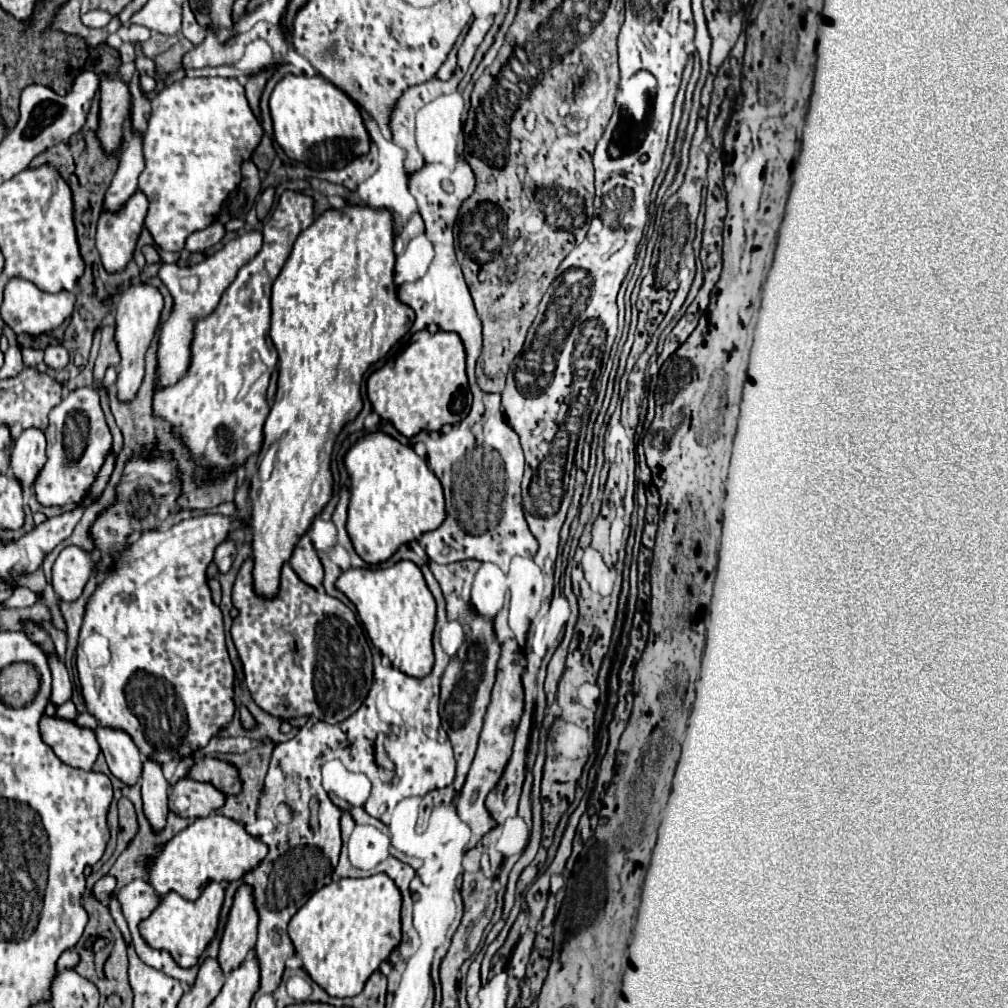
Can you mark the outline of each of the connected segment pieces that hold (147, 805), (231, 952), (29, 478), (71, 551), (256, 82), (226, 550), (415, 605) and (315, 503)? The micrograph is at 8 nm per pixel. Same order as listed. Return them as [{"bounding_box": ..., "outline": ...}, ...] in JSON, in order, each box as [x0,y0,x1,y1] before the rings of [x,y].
[{"bounding_box":[142,759,168,833],"outline":[[[150,759],[144,761],[142,769],[142,803],[144,815],[154,833],[164,831],[168,817],[168,781],[162,775],[162,767]]]},{"bounding_box":[218,885,258,975],"outline":[[[242,885],[234,895],[234,905],[228,917],[228,923],[224,927],[218,963],[224,975],[240,967],[244,959],[248,959],[250,951],[256,945],[256,925],[258,915],[252,903],[252,889],[248,885]]]},{"bounding_box":[12,429,46,487],"outline":[[[26,429],[14,443],[12,473],[24,487],[34,487],[46,465],[46,439],[40,429]]]},{"bounding_box":[52,547,92,601],"outline":[[[64,547],[52,567],[52,587],[60,601],[76,601],[92,575],[90,553],[80,547]]]},{"bounding_box":[246,67,274,121],"outline":[[[268,67],[268,69],[262,69],[260,73],[248,77],[248,81],[246,81],[246,99],[248,99],[248,103],[250,103],[250,109],[252,109],[254,115],[258,117],[258,121],[262,119],[262,117],[260,117],[260,95],[262,95],[264,85],[266,85],[266,81],[270,79],[272,73],[274,73],[274,69]]]},{"bounding_box":[214,539,236,573],"outline":[[[226,539],[226,541],[222,541],[222,543],[216,547],[214,561],[216,561],[216,565],[218,565],[218,569],[220,569],[222,573],[226,573],[226,571],[230,569],[234,557],[236,557],[236,545],[234,545],[232,539]]]},{"bounding_box":[336,561,436,679],"outline":[[[400,561],[374,571],[348,569],[338,577],[336,587],[354,603],[370,641],[392,661],[392,667],[416,679],[430,675],[434,667],[432,631],[436,623],[436,601],[426,587],[422,571],[412,561]]]},{"bounding_box":[250,205,414,599],"outline":[[[346,205],[342,209],[330,209],[326,213],[322,213],[320,217],[316,217],[316,221],[298,235],[294,249],[286,261],[286,265],[282,267],[278,279],[274,281],[272,287],[272,327],[270,327],[270,337],[272,343],[278,351],[278,391],[274,397],[274,405],[270,409],[270,415],[266,419],[264,425],[264,443],[266,447],[272,443],[280,443],[278,449],[278,457],[276,457],[276,465],[274,471],[270,475],[268,481],[250,481],[250,501],[252,501],[252,515],[250,515],[250,531],[252,531],[252,561],[254,561],[254,569],[252,569],[252,577],[254,577],[254,593],[260,599],[274,599],[278,595],[278,587],[280,587],[280,573],[284,563],[290,561],[294,547],[298,543],[298,539],[308,531],[308,527],[312,525],[312,519],[316,519],[322,509],[328,505],[328,501],[332,499],[332,471],[330,471],[330,459],[332,459],[332,449],[336,443],[336,437],[340,435],[342,427],[348,421],[354,421],[356,415],[362,411],[362,397],[360,397],[360,385],[362,385],[362,377],[364,373],[378,361],[382,359],[412,327],[414,323],[414,311],[410,307],[404,307],[404,303],[400,303],[396,299],[396,287],[392,281],[394,275],[394,231],[392,231],[392,215],[386,209],[380,211],[372,211],[368,207],[358,207],[358,205]]]}]

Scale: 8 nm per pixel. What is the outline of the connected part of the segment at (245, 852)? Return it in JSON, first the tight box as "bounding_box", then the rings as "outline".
{"bounding_box":[148,813,268,901],"outline":[[[210,813],[204,819],[196,819],[166,843],[164,851],[150,869],[148,881],[160,897],[174,891],[188,901],[196,901],[210,881],[238,881],[256,869],[266,855],[268,847],[260,839],[248,835],[242,823],[218,813]]]}

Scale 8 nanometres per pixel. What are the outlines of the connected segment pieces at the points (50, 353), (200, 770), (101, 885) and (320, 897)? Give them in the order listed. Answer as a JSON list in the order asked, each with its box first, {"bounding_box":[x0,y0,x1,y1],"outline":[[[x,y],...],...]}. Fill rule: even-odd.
[{"bounding_box":[44,345,70,369],"outline":[[[54,345],[54,347],[48,347],[48,349],[44,351],[44,361],[46,361],[46,365],[48,365],[50,369],[62,369],[62,367],[68,365],[70,355],[68,355],[66,347]]]},{"bounding_box":[190,757,242,795],"outline":[[[204,757],[200,763],[192,767],[190,779],[212,783],[216,789],[220,789],[226,795],[242,793],[242,781],[238,777],[238,769],[232,763],[220,759]]]},{"bounding_box":[94,875,116,905],"outline":[[[104,875],[96,885],[94,885],[94,895],[96,899],[100,899],[100,903],[108,905],[112,899],[112,893],[116,889],[116,879],[112,875]]]},{"bounding_box":[288,875,400,997],"outline":[[[384,875],[340,879],[316,891],[290,919],[288,935],[304,969],[328,995],[354,997],[380,963],[400,945],[400,891]]]}]

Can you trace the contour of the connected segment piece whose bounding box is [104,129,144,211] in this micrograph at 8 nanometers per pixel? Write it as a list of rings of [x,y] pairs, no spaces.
[[[132,129],[130,137],[126,141],[126,147],[120,155],[118,171],[112,179],[112,185],[106,191],[104,209],[116,211],[120,209],[128,197],[138,189],[138,175],[144,169],[144,151],[142,151],[142,133]]]

